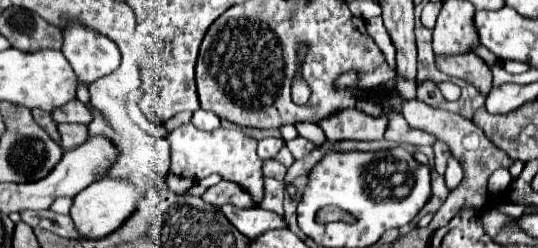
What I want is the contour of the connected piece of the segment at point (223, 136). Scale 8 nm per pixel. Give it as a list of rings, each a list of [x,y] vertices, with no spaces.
[[[184,124],[168,132],[167,139],[172,148],[172,168],[170,174],[202,180],[208,174],[220,174],[222,180],[236,182],[252,196],[254,206],[260,206],[264,200],[264,174],[262,174],[262,160],[256,154],[256,138],[246,136],[240,128],[226,130],[216,128],[212,132],[202,132],[192,124]]]

